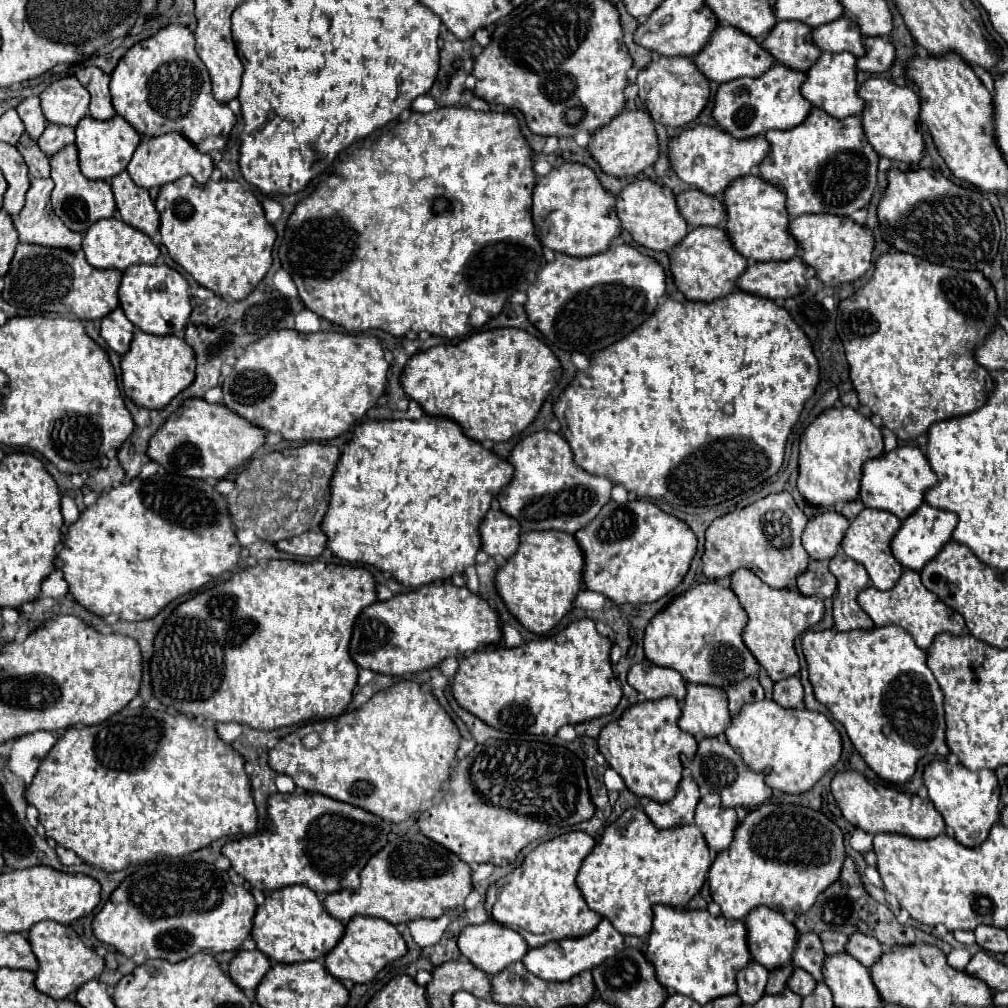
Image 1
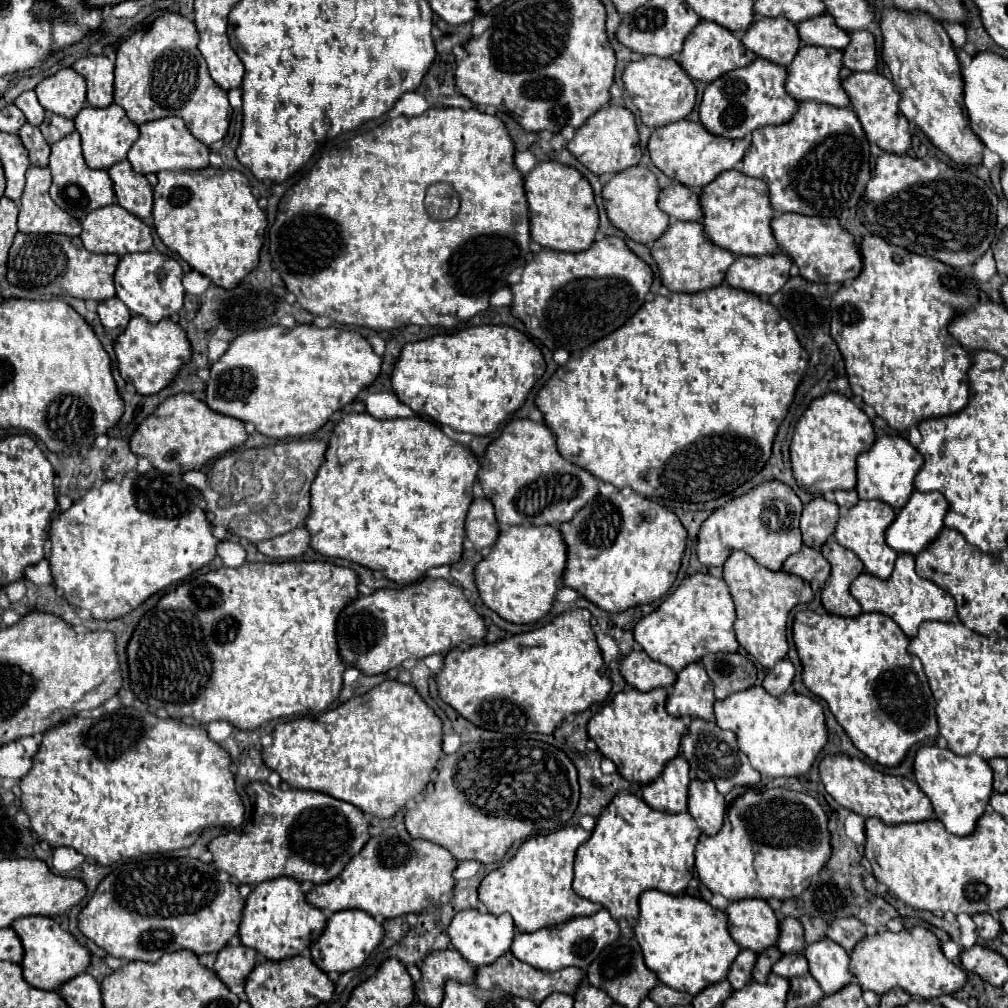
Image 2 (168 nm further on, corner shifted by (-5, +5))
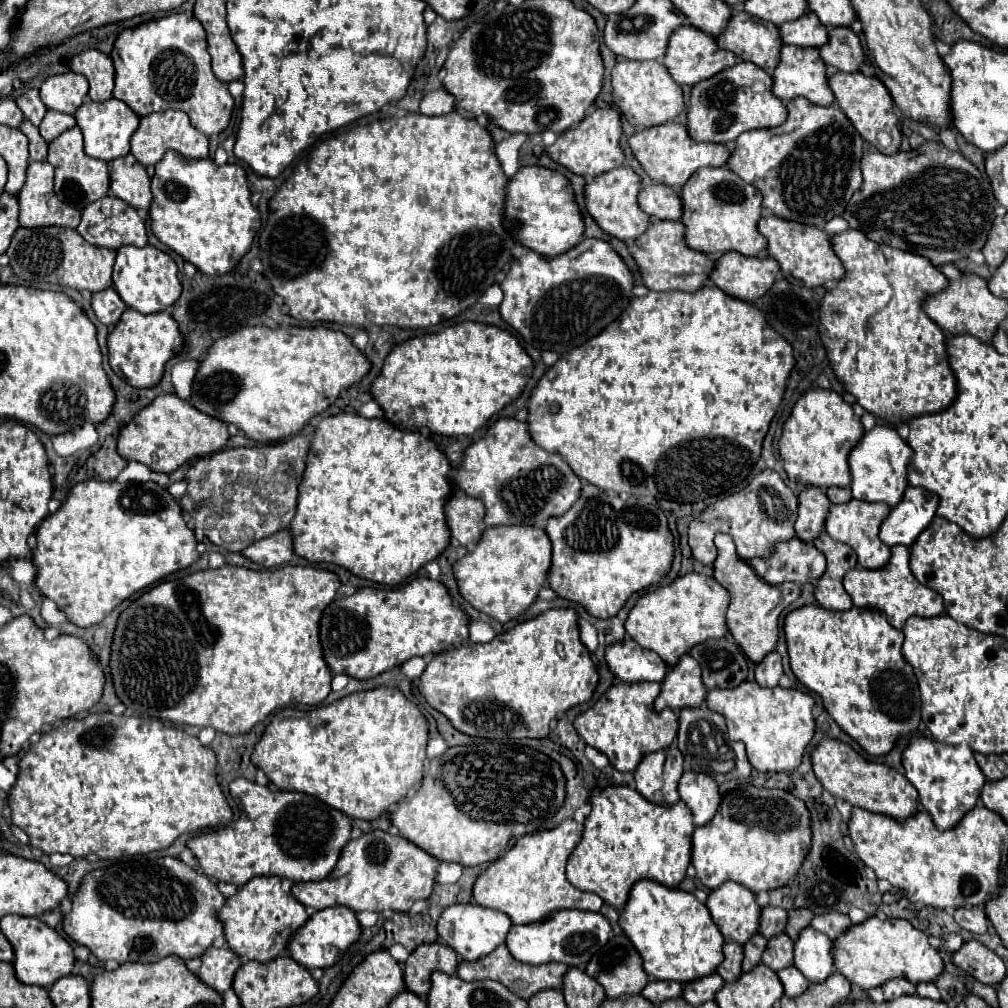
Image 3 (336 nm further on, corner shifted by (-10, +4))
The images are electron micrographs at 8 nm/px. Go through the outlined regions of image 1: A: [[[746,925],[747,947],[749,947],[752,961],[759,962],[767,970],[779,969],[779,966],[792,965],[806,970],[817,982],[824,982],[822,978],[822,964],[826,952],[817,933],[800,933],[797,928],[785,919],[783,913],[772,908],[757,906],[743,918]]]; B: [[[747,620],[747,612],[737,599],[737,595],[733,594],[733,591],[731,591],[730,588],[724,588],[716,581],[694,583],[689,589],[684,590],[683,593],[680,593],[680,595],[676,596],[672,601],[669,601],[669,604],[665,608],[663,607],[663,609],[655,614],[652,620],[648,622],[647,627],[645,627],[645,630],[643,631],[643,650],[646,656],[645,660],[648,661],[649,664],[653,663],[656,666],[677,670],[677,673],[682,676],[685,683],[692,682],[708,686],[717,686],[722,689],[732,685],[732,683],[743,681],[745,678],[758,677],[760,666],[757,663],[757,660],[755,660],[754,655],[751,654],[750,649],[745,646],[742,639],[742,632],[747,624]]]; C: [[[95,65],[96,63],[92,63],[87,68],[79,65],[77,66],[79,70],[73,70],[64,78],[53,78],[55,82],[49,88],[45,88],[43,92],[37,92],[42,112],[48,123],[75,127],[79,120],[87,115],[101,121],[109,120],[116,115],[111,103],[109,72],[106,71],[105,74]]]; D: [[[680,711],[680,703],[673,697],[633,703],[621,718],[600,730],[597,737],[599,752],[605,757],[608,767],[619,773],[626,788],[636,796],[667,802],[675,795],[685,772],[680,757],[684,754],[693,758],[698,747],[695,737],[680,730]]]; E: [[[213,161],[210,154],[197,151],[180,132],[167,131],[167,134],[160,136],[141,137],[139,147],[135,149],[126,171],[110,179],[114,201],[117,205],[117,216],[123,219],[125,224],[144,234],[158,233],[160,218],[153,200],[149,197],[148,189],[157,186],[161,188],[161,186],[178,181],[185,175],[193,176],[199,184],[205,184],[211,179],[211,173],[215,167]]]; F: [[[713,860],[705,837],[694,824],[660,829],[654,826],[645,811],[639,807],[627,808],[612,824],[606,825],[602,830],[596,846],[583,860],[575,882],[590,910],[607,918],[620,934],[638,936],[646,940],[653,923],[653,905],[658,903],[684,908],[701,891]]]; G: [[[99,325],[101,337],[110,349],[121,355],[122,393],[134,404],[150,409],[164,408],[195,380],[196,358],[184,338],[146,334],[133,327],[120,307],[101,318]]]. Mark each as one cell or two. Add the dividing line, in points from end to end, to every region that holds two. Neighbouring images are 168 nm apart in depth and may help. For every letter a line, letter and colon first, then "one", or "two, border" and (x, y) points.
A: two, border (800, 933), (796, 938), (794, 950), (790, 956), (790, 964)
B: one
C: two, border (72, 72), (89, 95), (88, 114)
D: one
E: two, border (126, 170), (129, 177), (137, 185), (147, 189)
F: one
G: two, border (135, 328), (132, 332), (128, 348), (121, 355)

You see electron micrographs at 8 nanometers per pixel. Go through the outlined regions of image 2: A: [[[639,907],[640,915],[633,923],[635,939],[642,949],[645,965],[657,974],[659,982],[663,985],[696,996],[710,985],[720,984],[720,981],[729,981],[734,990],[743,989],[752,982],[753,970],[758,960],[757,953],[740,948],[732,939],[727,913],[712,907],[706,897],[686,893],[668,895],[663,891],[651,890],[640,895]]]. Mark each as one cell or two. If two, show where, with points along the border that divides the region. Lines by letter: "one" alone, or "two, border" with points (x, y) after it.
A: two, border (741, 949), (731, 963), (727, 973), (727, 980)

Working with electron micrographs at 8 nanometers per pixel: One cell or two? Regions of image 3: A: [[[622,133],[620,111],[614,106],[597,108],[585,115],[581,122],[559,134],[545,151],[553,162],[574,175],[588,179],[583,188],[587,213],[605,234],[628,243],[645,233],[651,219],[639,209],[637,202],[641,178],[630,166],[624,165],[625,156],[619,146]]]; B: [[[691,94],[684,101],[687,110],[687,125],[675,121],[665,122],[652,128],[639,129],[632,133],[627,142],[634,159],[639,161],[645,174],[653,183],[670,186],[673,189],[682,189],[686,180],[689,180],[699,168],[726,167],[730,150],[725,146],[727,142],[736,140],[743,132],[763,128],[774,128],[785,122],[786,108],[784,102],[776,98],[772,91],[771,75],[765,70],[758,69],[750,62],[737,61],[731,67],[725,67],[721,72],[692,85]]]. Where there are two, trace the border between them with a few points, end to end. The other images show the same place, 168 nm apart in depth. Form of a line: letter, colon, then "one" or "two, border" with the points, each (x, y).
A: two, border (623, 165), (599, 173), (588, 180)
B: two, border (686, 126), (686, 132), (693, 139), (703, 142), (722, 143), (724, 145)

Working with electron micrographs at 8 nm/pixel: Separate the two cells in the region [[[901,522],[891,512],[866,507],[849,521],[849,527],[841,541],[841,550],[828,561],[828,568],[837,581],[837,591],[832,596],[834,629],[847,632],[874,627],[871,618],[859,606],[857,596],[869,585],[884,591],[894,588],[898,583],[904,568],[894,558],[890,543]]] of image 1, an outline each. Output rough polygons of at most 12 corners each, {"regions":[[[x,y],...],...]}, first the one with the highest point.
{"regions":[[[864,508],[849,521],[840,549],[890,590],[904,568],[891,551],[895,514]],[[840,550],[828,561],[837,581],[834,629],[874,627],[857,602],[870,585],[865,567]]]}

